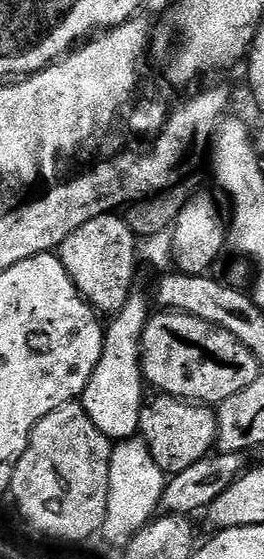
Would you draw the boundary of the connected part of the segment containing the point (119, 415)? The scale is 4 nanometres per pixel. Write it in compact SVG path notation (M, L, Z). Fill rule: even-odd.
M133 292L122 312L114 315L104 333L101 360L81 395L81 405L99 431L112 442L130 441L138 435L140 412L145 405L142 336L151 317L150 301Z

